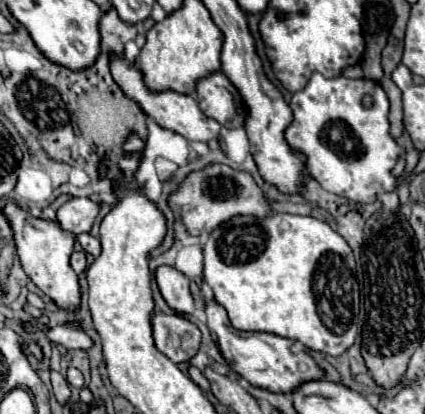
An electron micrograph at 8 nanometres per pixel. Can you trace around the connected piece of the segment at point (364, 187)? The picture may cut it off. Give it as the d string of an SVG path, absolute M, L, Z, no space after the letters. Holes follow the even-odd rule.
M315 72L309 84L291 98L293 122L285 130L287 142L307 156L305 172L311 174L327 192L357 204L371 204L377 194L397 188L391 170L401 156L401 146L389 130L387 94L373 92L371 80L349 80L345 76L323 78ZM363 94L375 98L373 108L361 104Z

